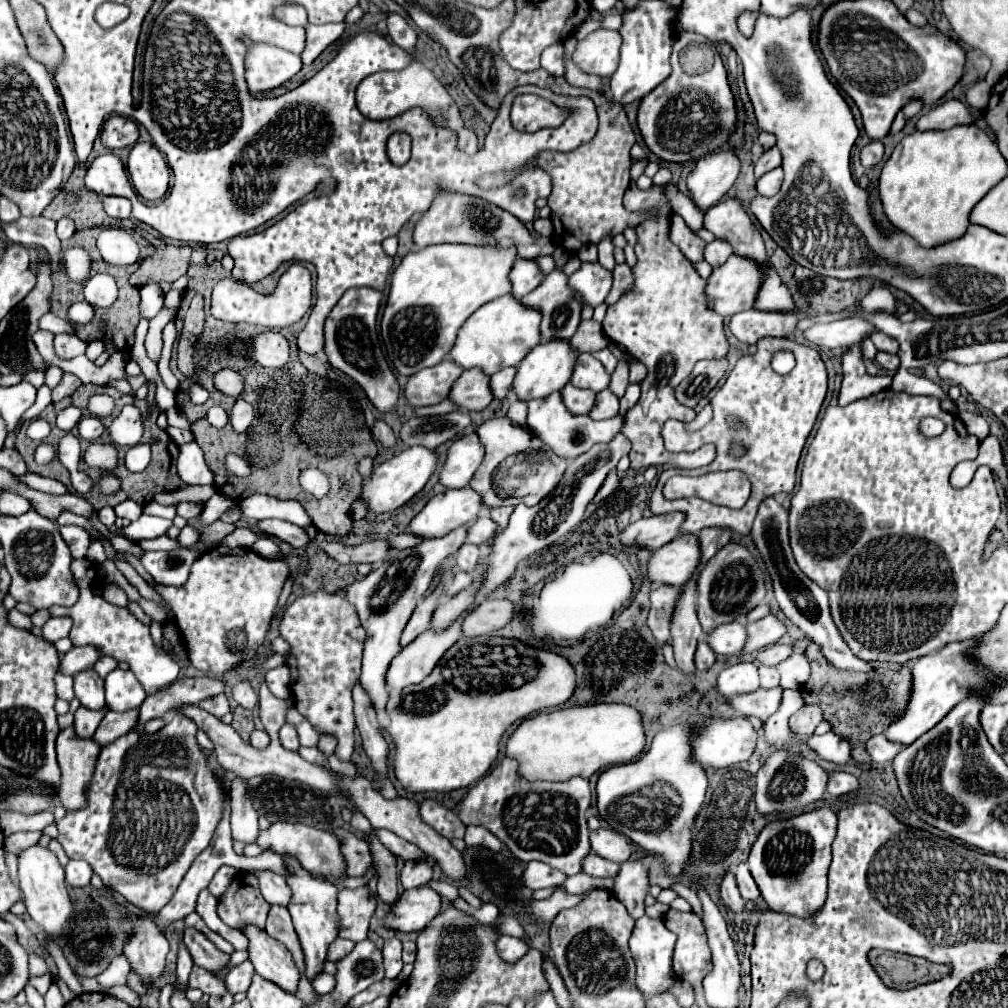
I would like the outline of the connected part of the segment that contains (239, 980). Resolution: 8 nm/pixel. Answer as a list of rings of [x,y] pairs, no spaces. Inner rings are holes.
[[[246,959],[244,963],[236,965],[228,975],[226,975],[226,987],[232,995],[240,993],[240,991],[246,991],[252,983],[252,977],[254,977],[254,967],[250,963],[250,959]]]

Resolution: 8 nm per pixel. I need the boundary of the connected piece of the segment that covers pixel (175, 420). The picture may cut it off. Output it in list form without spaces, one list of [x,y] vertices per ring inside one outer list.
[[[172,407],[170,411],[164,411],[164,413],[166,413],[166,419],[168,419],[168,425],[170,425],[170,427],[188,429],[188,421],[186,421],[184,413],[182,413],[178,407]]]

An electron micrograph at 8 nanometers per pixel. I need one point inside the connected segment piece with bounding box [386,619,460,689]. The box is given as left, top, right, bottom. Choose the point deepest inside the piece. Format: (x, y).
(413, 664)

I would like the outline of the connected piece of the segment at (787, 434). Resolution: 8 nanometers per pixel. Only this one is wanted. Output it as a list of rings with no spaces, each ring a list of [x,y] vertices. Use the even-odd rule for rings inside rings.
[[[762,339],[758,345],[758,351],[754,355],[742,357],[736,367],[732,369],[726,383],[720,387],[720,391],[712,397],[710,405],[714,409],[712,421],[696,431],[688,433],[684,429],[684,423],[670,419],[664,423],[662,437],[668,451],[682,451],[682,441],[712,441],[716,445],[716,459],[708,467],[700,469],[666,469],[658,477],[658,485],[652,491],[650,497],[650,511],[652,515],[664,515],[672,511],[682,511],[686,515],[684,523],[680,525],[680,533],[696,535],[704,527],[724,527],[728,531],[734,531],[738,535],[748,535],[752,529],[753,522],[757,515],[760,501],[766,497],[772,497],[776,493],[792,493],[796,485],[796,465],[800,459],[806,437],[810,435],[818,411],[822,407],[822,401],[826,397],[826,367],[820,359],[820,353],[812,347],[800,347],[794,341],[788,339]],[[764,343],[776,343],[776,351],[794,351],[796,367],[788,375],[776,375],[770,367],[770,363],[764,363]],[[726,415],[735,415],[743,423],[742,431],[732,431],[726,425]],[[734,443],[742,444],[745,447],[744,455],[740,458],[731,457],[729,449]],[[716,467],[716,469],[714,469]],[[740,469],[746,473],[751,483],[751,494],[742,509],[728,509],[718,507],[714,503],[708,503],[698,497],[688,499],[676,499],[668,501],[662,495],[664,481],[672,475],[706,475],[714,471],[728,471]]]

